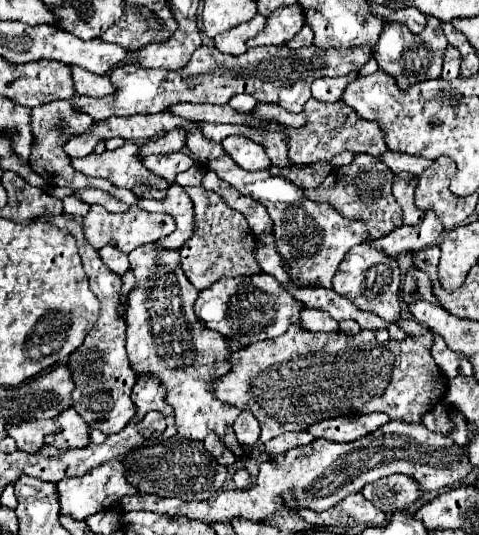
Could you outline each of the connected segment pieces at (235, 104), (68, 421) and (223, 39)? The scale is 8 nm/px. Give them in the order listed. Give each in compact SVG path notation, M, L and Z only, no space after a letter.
M237 94L237 96L233 96L233 98L229 100L229 104L231 104L231 108L233 108L233 110L249 112L249 110L257 104L257 100L255 100L253 96L247 96L247 94Z
M67 408L63 414L53 418L53 422L59 426L59 434L47 436L47 444L59 448L83 448L89 444L89 426L73 408Z
M257 14L253 20L215 36L215 46L227 54L235 54L235 56L243 54L247 50L245 42L249 38L255 38L255 34L263 32L263 26L265 26L265 18L261 14Z

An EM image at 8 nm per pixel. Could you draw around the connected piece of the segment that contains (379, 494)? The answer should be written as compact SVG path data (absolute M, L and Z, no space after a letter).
M393 474L381 482L367 484L361 492L367 500L373 502L375 508L383 510L385 514L407 510L423 496L419 494L419 484L403 474Z

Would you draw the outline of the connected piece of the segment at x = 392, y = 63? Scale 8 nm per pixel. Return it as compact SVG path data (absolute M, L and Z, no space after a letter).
M427 18L427 26L423 28L421 34L411 34L411 30L407 30L407 26L399 24L399 22L391 22L385 24L379 42L373 48L373 56L379 62L379 68L387 74L391 74L399 88L405 90L411 84L419 82L419 80L427 80L427 78L439 78L441 76L441 68L443 68L443 54L447 48L447 38L441 30L441 22L437 18Z

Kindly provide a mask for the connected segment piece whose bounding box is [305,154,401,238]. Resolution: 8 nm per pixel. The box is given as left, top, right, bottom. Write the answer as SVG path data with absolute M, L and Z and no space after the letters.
M355 154L353 162L331 170L331 174L313 190L305 190L307 198L313 202L327 202L345 218L363 218L371 238L389 234L393 228L401 226L401 206L391 194L393 172L385 162L369 154Z

